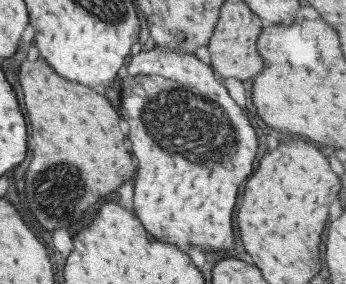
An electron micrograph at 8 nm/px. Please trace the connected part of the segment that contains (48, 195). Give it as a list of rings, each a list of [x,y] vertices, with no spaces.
[[[43,59],[35,63],[25,61],[21,65],[19,81],[25,93],[25,119],[29,119],[29,151],[33,151],[33,159],[25,175],[25,195],[29,211],[33,213],[35,221],[47,231],[77,231],[79,221],[81,225],[85,225],[87,215],[91,217],[93,213],[97,213],[99,203],[105,201],[113,191],[117,191],[117,187],[121,187],[121,183],[129,181],[135,173],[133,159],[123,147],[125,135],[119,127],[121,117],[103,95],[95,93],[89,87],[81,87],[77,82],[59,77]]]

